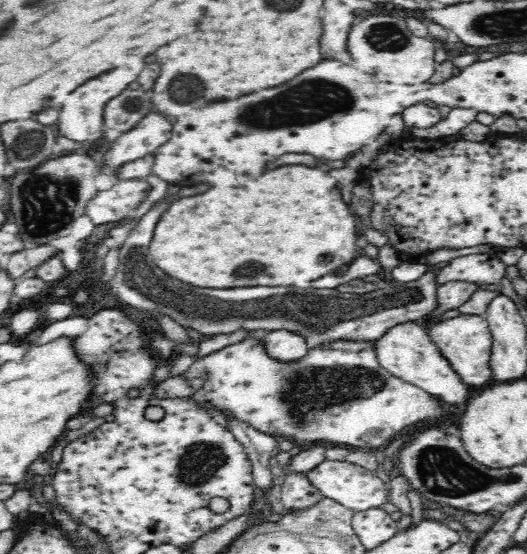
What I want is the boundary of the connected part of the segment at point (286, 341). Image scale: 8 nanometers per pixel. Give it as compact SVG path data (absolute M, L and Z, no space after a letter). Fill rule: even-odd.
M285 328L269 331L265 337L269 354L281 360L294 360L303 357L309 349L307 337Z

